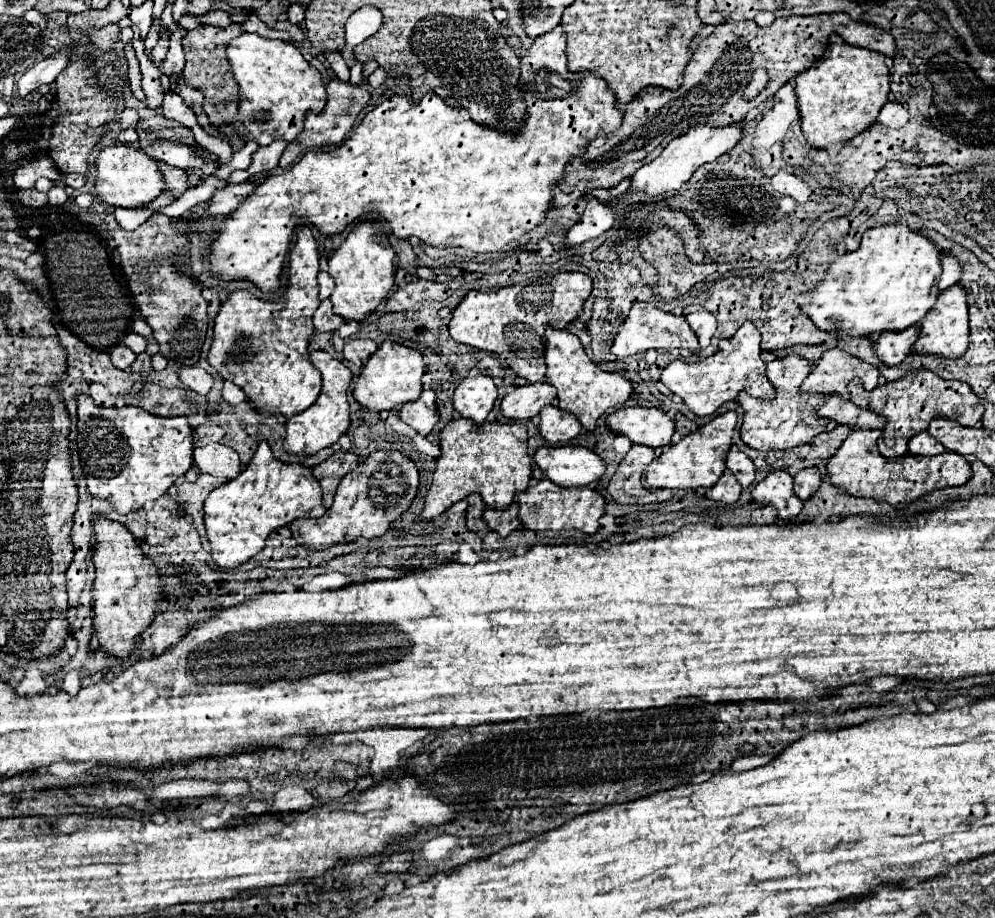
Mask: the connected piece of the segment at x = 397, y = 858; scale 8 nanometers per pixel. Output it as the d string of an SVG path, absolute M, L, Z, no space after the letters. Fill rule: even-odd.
M401 853L401 855L393 855L389 859L385 859L381 863L381 871L393 871L393 873L403 873L403 871L409 871L411 867L411 855L409 853Z

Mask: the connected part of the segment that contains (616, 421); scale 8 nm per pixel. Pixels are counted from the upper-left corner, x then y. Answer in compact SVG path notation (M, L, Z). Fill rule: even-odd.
M617 409L607 417L607 425L613 433L621 433L633 443L647 445L653 449L669 445L675 433L673 419L661 409Z

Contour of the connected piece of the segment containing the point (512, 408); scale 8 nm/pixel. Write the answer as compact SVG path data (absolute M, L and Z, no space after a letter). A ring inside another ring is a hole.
M529 383L513 387L501 401L501 411L507 419L525 421L533 419L545 405L551 405L557 397L549 383Z

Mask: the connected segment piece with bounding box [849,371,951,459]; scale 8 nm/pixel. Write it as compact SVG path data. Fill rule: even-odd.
M911 371L911 375L905 375L897 381L889 381L873 391L865 391L861 383L855 383L851 385L849 395L855 405L869 407L887 419L887 425L883 427L883 435L877 441L881 455L887 459L905 455L909 439L925 431L933 417L951 419L951 381L941 379L933 371Z

